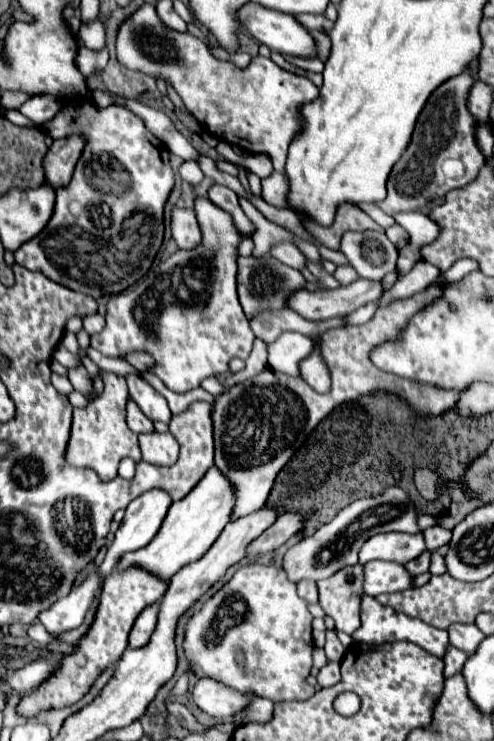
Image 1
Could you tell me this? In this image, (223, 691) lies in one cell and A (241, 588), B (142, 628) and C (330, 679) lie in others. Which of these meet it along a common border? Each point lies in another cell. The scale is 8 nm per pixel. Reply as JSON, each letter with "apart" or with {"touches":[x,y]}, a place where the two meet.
{"A":{"touches":[228,685]},"B":"apart","C":"apart"}

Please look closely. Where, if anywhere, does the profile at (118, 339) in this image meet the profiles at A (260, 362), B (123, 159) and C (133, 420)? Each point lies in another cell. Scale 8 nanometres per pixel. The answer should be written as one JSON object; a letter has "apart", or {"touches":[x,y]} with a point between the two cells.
{"A":{"touches":[251,349]},"B":{"touches":[133,284]},"C":"apart"}

